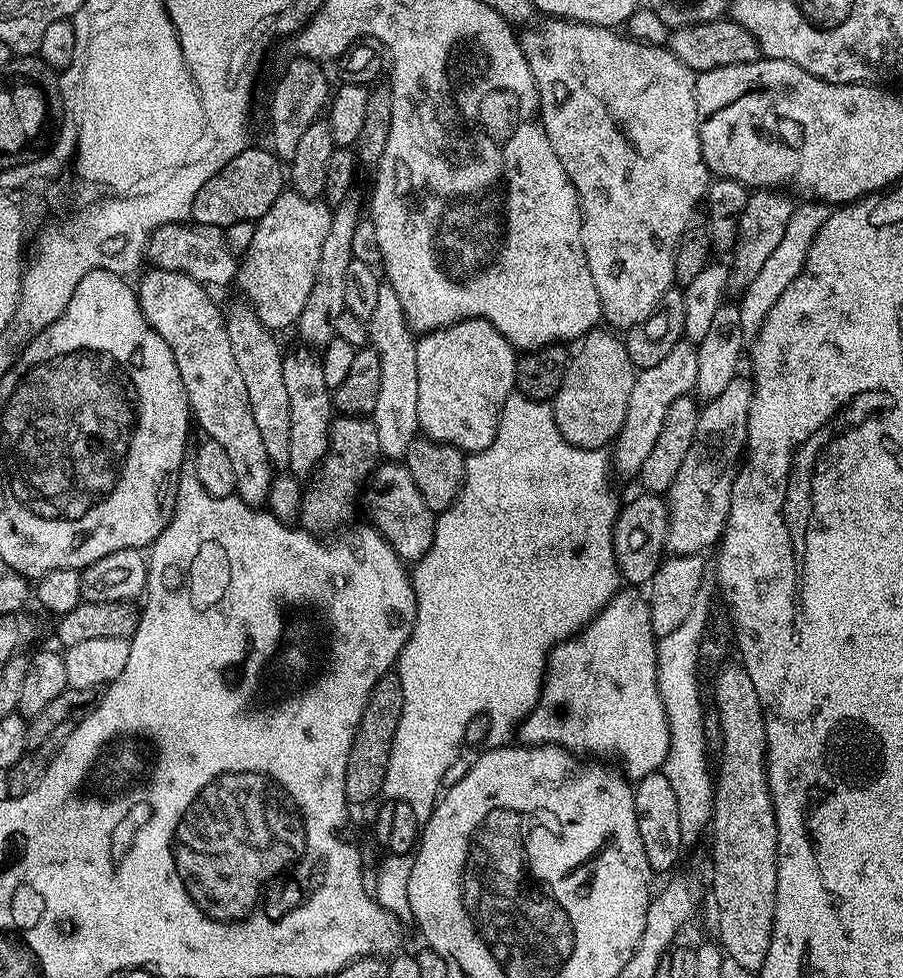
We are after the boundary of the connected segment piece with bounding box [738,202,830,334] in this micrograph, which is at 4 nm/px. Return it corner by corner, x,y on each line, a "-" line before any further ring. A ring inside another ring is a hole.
804,202
804,205
801,203
796,207
790,222
786,225
786,234
782,234
782,242
778,242
774,254
770,254
770,258
766,258
766,263
763,264
762,270
758,270
754,282
750,282
750,286
743,289
741,296
744,297
739,297
740,317
745,333
755,334
758,331
766,314
770,312
770,306
774,306
774,302
778,302
778,298
782,298
782,290
786,290
786,286
790,286
790,282
794,282
794,278
802,270
806,254
810,250
810,242
814,242
814,234
818,234
822,222
826,222
829,211
829,205
823,202

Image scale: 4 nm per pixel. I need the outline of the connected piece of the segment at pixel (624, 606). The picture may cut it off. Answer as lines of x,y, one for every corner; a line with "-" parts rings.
620,590
612,597
612,600
601,608
589,624
577,635
563,640
562,643
553,646
548,654
548,670
544,673
544,684
540,688
540,701
532,707
532,713
519,721
520,736
525,745
535,746
538,744
557,744
560,748
575,754
580,758
596,758
592,756
616,756
621,764
623,775
629,781
641,780
646,774
661,771
664,767
664,759
670,750
670,730
666,722
666,710
662,702
662,694
658,694
658,678
656,677
656,642
658,637
650,626
650,610
648,601
643,595
640,596
636,590

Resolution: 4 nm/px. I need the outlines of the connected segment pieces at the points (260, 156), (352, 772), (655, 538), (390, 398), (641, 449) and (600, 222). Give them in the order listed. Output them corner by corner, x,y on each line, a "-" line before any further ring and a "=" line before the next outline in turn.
250,146
242,150
208,179
206,186
202,186
194,198
192,220
195,223
225,229
234,222
260,220
262,214
274,206
281,192
285,191
286,172
276,153
264,148
=
395,674
383,676
374,686
368,699
368,709
362,714
362,722
356,731
346,766
346,794
349,805
364,804
381,795
384,775
392,749
392,739
398,730
398,718
402,714
402,682
=
641,491
639,495
621,507
612,535
614,558
620,567
623,583
628,586
651,585
652,575
660,569
666,552
664,539
668,533
668,506
665,497
645,491
=
387,282
381,283
374,314
370,314
366,323
368,325
368,344
378,354
378,362
382,362
382,379
378,399
374,410
370,413
370,418
378,430
381,457
392,462
400,462
407,457
412,445
417,443
420,432
417,337
408,327
408,319
402,310
402,302
398,302
398,294
394,294
394,290
=
688,342
675,344
670,354
662,358
662,362
637,371
634,390
630,390
630,402
626,406
626,418
610,452
610,459
617,473
639,473
642,462
646,462
650,450
654,450
654,442
658,442
662,422
666,420
666,410
670,410
670,402
674,402
679,396
689,395
695,387
697,376
698,354
=
548,18
545,21
545,24
537,23
535,26
525,27
519,33
520,45
526,54
530,74
534,74
534,82
540,95
538,119
544,125
544,132
550,138
550,146
554,146
554,154
558,154
558,162
562,162
580,199
580,211
584,217
582,246
586,254
586,262
590,266
590,278
594,278
594,290
598,290
603,323
612,330
627,330
648,319
653,312
657,311
665,292
673,287
676,279
674,274
676,247
680,245
680,239
693,223
692,211
699,204
701,207
710,183
710,173
700,149
700,123
696,105
697,73
683,64
673,52
668,51
667,47
655,48
652,44
639,44
636,40
627,40
626,37
619,36
616,28
577,24
574,20
563,18

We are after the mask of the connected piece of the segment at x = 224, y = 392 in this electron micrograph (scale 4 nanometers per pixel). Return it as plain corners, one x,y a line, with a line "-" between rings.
155,266
147,270
149,272
138,283
140,309
146,322
150,322
174,354
191,415
195,423
196,420
200,423
203,435
218,442
230,457
230,463
234,465
235,495
248,504
263,505
272,489
274,465
268,460
266,446
262,446
250,410
246,382
242,382
242,370
238,370
234,350
230,350
230,338
224,325
225,313
212,301
208,293
211,291
194,278

